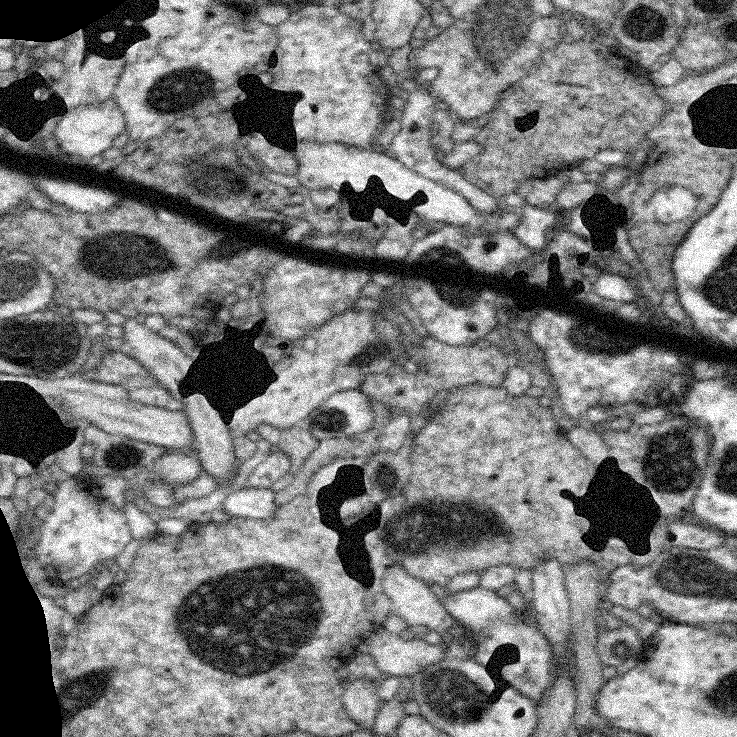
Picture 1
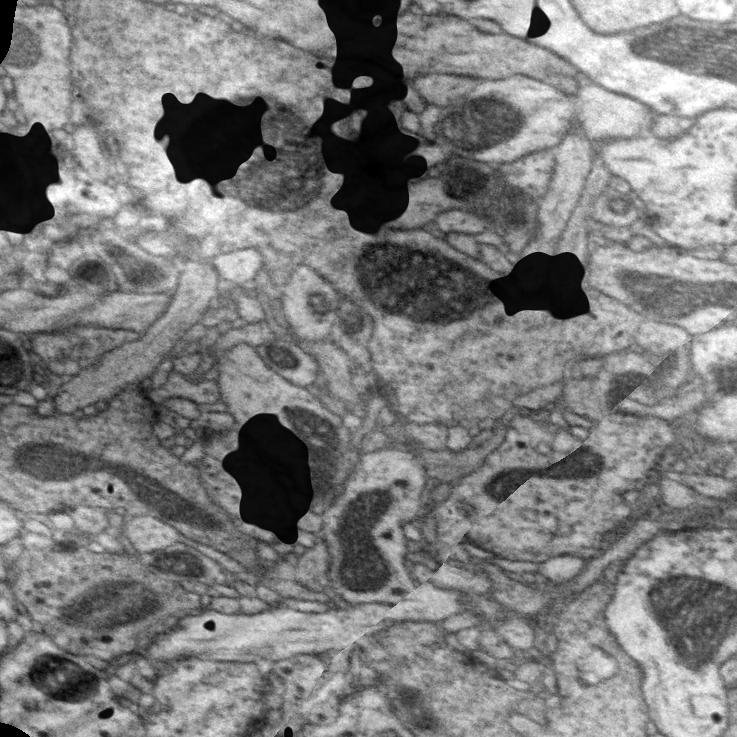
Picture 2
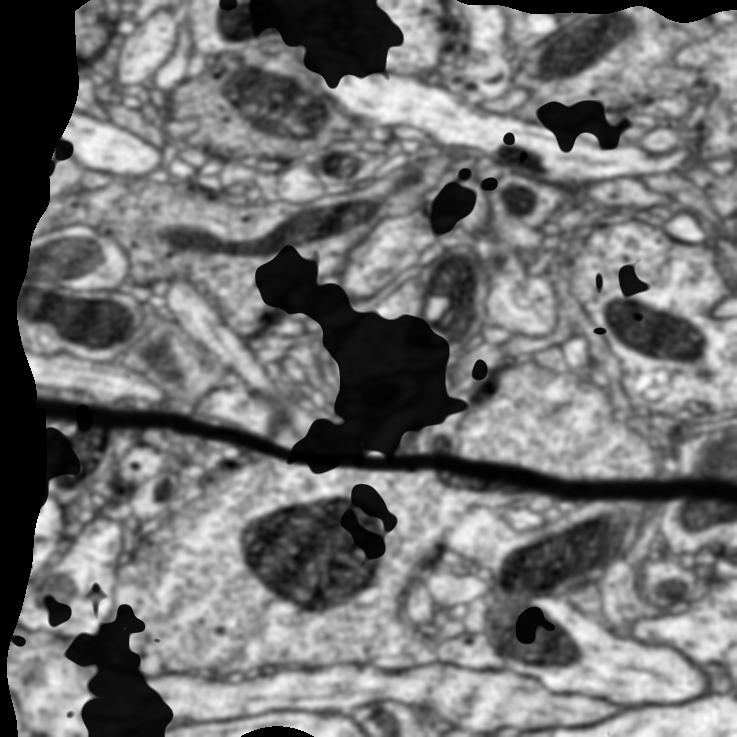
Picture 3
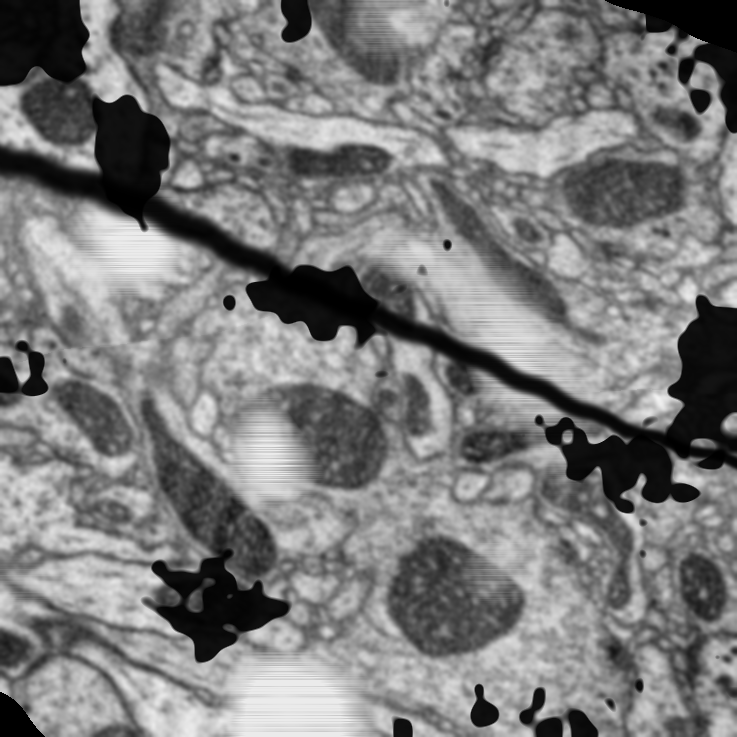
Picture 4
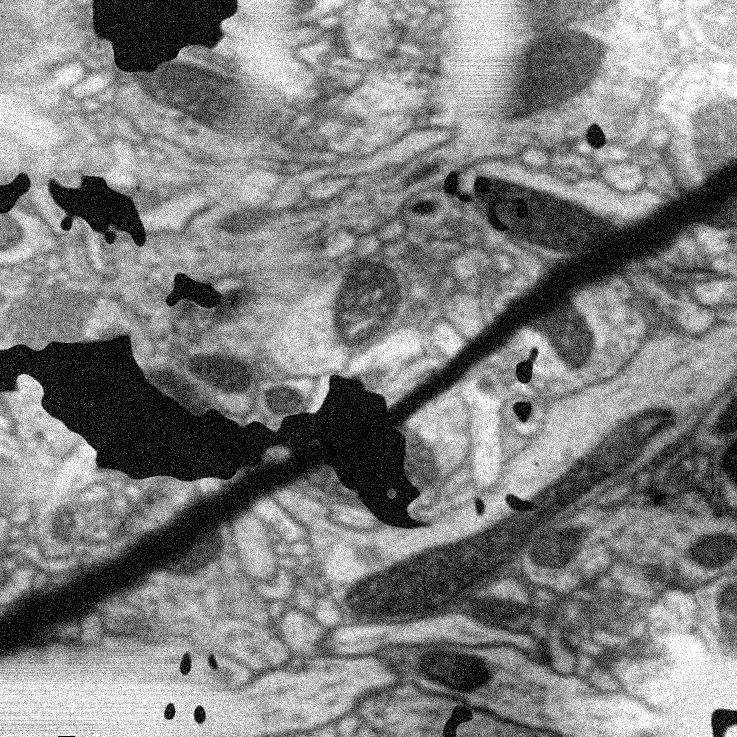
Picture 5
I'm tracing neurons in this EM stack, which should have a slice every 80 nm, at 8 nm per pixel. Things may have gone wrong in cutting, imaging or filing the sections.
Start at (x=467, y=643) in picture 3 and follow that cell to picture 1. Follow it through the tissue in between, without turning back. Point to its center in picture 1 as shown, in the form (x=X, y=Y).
(x=414, y=730)

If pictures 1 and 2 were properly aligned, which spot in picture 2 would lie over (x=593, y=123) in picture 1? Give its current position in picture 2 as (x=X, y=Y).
(x=498, y=713)

